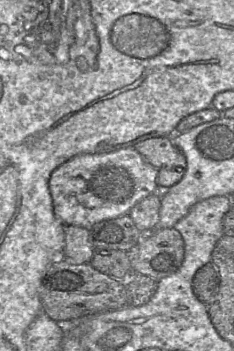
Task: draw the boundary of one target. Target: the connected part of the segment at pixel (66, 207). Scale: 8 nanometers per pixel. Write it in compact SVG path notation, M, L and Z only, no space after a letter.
M133 147L74 156L58 166L49 178L54 214L64 225L90 230L101 221L128 214L145 197L158 193L157 173Z

